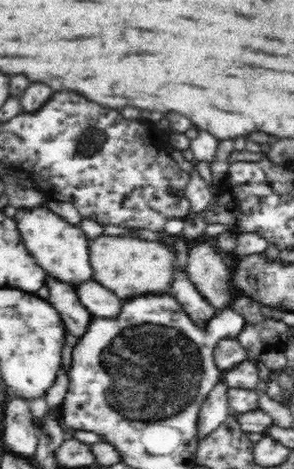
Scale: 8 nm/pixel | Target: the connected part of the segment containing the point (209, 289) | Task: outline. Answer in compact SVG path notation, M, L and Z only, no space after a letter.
M204 235L187 241L186 271L211 306L225 307L233 301L229 289L230 267L215 238Z

